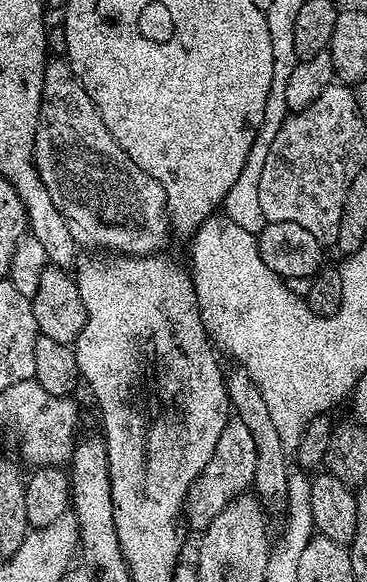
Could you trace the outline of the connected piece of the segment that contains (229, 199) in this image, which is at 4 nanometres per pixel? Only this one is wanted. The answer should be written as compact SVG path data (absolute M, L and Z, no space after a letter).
M289 18L289 34L277 34L277 30L270 30L271 39L271 87L267 96L266 105L263 112L263 121L260 128L256 130L255 140L252 141L251 149L247 154L247 161L243 164L243 171L240 173L239 179L235 180L231 191L227 192L224 198L221 210L222 213L238 224L242 229L247 230L256 235L260 233L264 218L262 216L262 208L259 206L259 179L260 173L263 172L264 161L267 160L268 149L271 148L272 141L275 140L276 133L285 123L285 119L289 115L289 106L286 102L285 93L287 89L287 80L293 68L299 62L295 56L294 44L294 20Z

